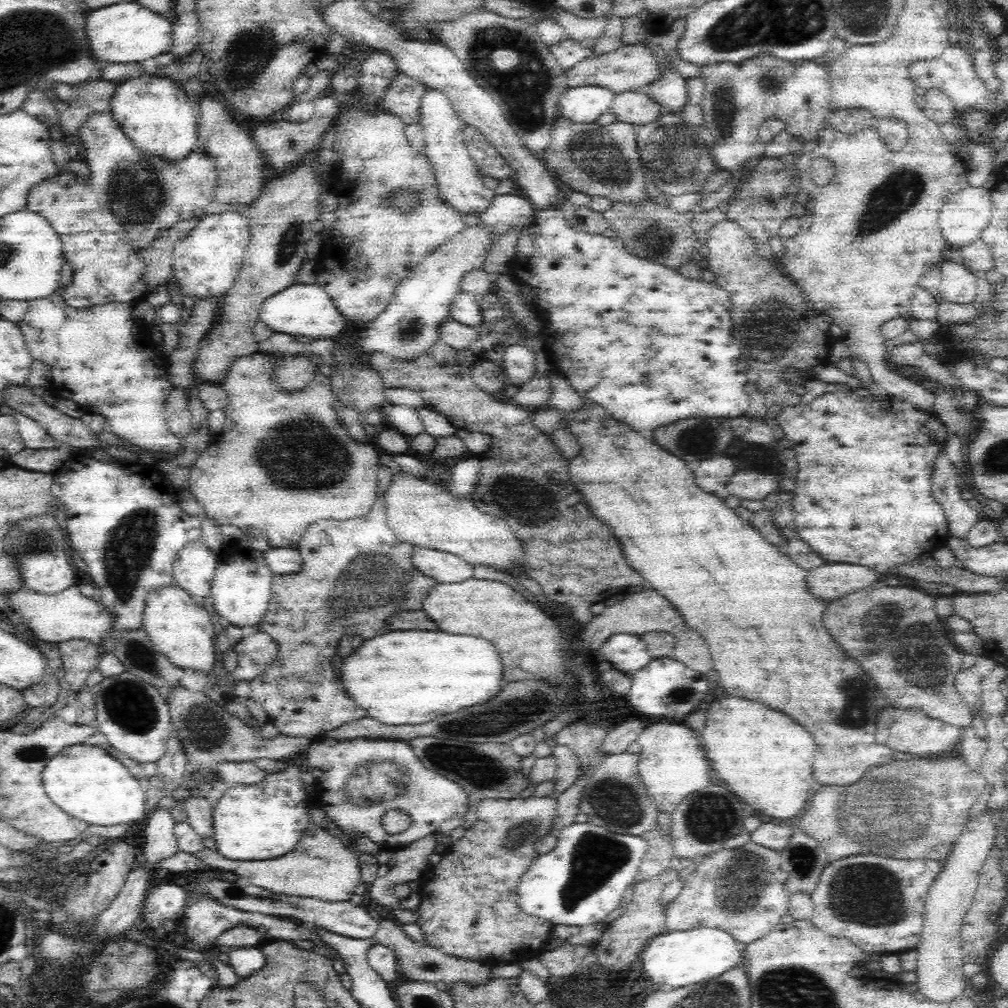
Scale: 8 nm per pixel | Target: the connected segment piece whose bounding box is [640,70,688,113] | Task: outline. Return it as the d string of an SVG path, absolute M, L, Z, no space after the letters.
M669 70L662 80L648 84L640 91L646 93L656 103L666 108L667 111L677 113L687 104L686 80L675 71Z

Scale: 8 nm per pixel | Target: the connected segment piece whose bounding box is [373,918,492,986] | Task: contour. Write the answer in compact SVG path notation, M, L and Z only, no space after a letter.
M381 918L376 934L373 936L374 944L382 944L394 949L394 955L398 959L399 981L416 981L432 983L434 985L438 980L446 983L456 983L458 981L472 983L474 986L482 985L491 978L492 964L480 960L471 961L470 959L461 959L452 955L444 954L438 949L421 945L418 941L412 940L404 931L400 924L396 924L392 919Z

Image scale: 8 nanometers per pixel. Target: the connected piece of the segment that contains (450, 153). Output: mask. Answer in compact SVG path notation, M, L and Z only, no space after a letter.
M426 87L420 104L420 125L425 136L427 158L432 164L440 197L454 209L458 215L481 215L496 196L494 190L484 187L484 175L468 154L462 128L465 123L455 113L448 96L440 90Z

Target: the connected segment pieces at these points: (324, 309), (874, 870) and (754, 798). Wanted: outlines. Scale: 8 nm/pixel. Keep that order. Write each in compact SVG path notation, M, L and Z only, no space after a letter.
M294 283L266 299L259 312L259 320L276 333L336 340L345 331L348 321L334 306L324 288L317 284Z
M855 854L829 862L820 875L817 887L811 892L814 909L812 924L827 935L848 939L867 954L899 954L914 949L921 939L928 891L942 867L943 861L938 860L892 860L872 854Z
M728 696L715 699L707 710L705 727L699 733L699 740L712 768L714 778L720 778L730 792L752 806L756 814L788 820L802 814L811 800L810 780L812 780L812 756L814 756L814 740L810 732L798 722L790 720L782 712L774 712L774 708L766 708L758 702Z

